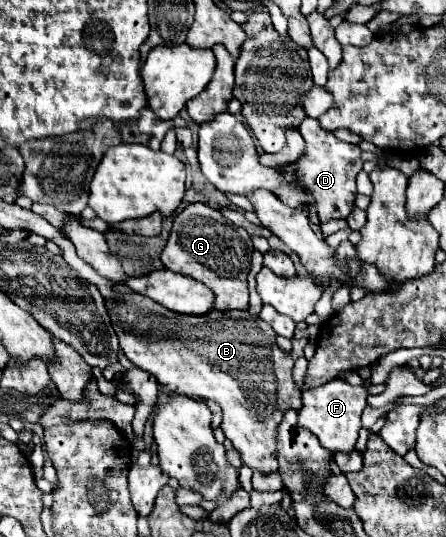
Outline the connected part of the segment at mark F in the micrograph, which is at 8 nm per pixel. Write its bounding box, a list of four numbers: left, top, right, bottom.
[299,378,367,452]

